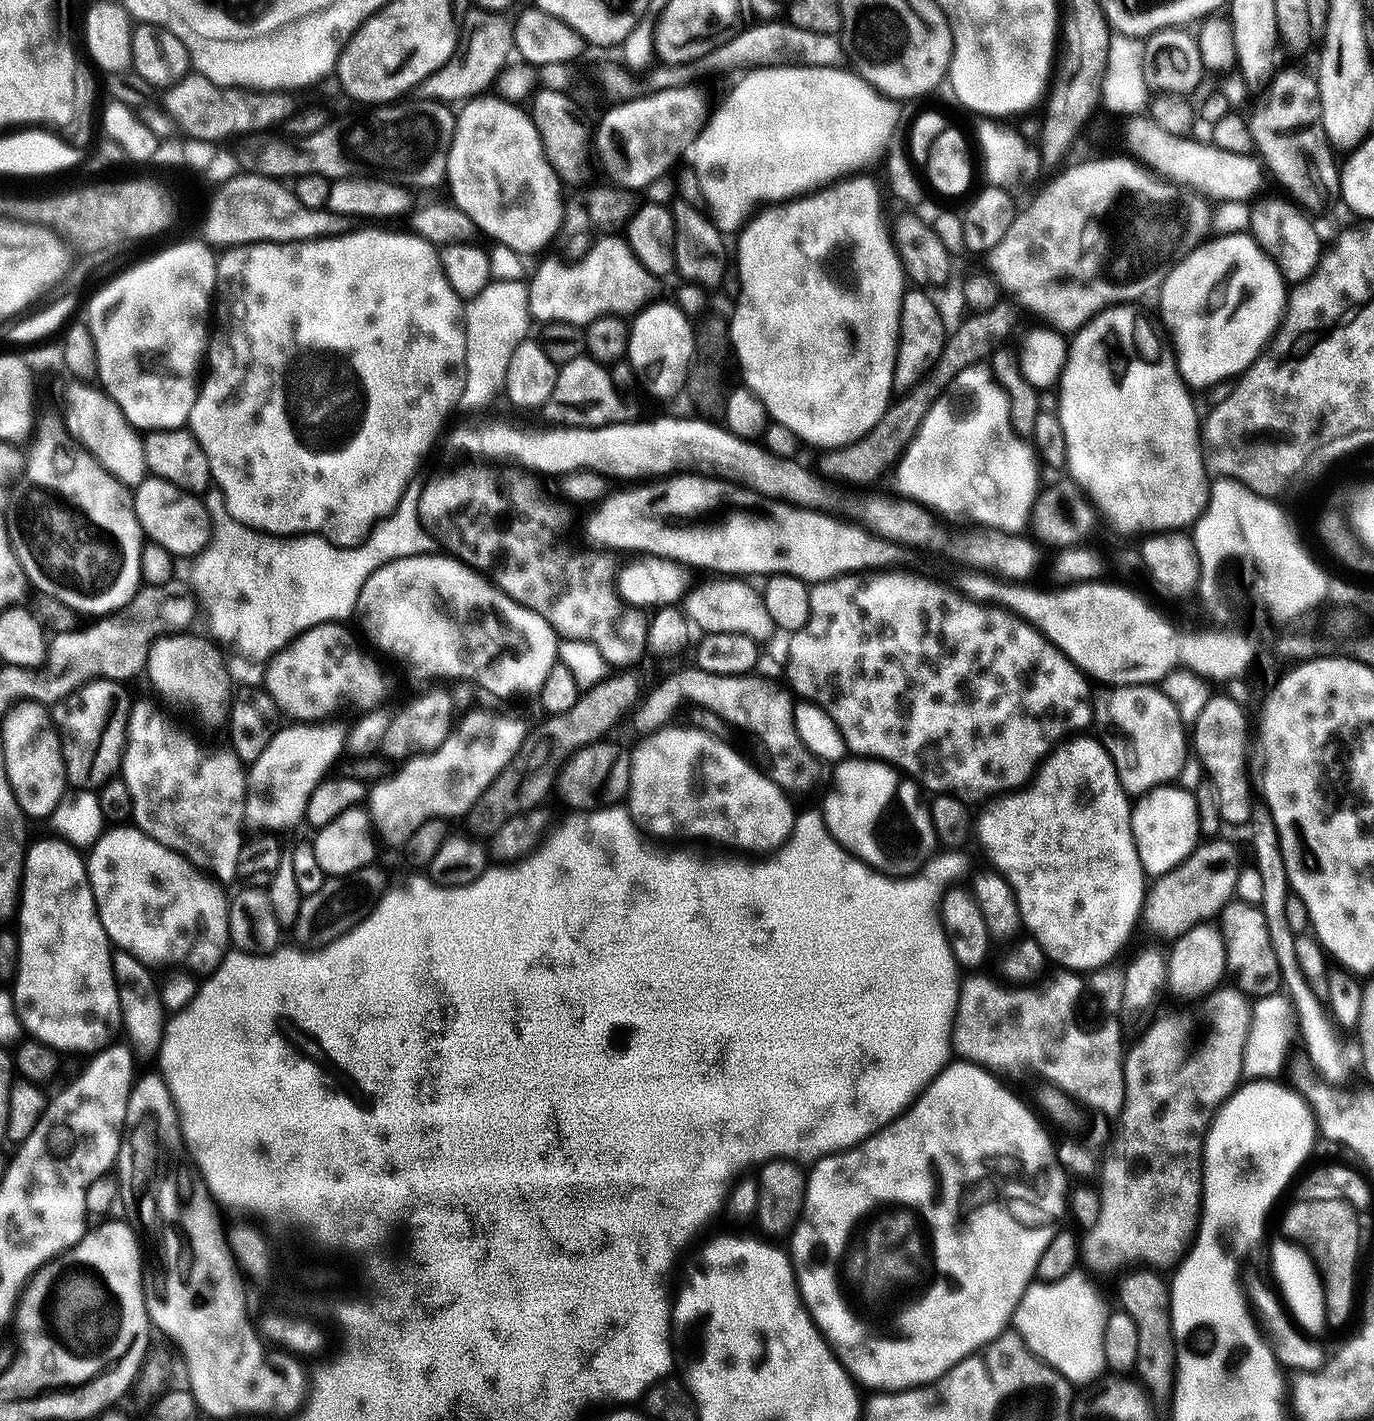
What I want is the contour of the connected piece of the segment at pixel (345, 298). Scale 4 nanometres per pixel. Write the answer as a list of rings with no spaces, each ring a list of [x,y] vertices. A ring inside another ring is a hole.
[[[368,226],[372,228],[360,228],[340,233],[339,236],[322,236],[315,240],[302,240],[299,244],[242,244],[239,248],[230,248],[219,253],[216,261],[216,290],[214,293],[214,327],[210,332],[208,351],[206,353],[206,375],[200,385],[200,393],[196,396],[194,410],[190,412],[187,427],[192,436],[198,438],[202,450],[206,450],[206,462],[210,462],[210,474],[212,484],[222,490],[224,501],[228,507],[228,514],[238,522],[250,526],[255,532],[266,532],[270,536],[323,536],[337,548],[355,548],[363,544],[364,539],[372,532],[372,528],[379,520],[387,518],[398,506],[402,494],[410,481],[417,479],[416,471],[424,460],[424,455],[436,444],[444,423],[452,411],[456,412],[466,386],[466,338],[464,337],[464,325],[462,320],[462,298],[452,287],[444,273],[444,267],[440,261],[437,245],[426,242],[413,234],[405,232],[383,232],[383,227]]]

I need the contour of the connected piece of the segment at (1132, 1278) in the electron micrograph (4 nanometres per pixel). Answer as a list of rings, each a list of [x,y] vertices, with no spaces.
[[[1156,1270],[1132,1272],[1120,1280],[1119,1307],[1130,1318],[1138,1330],[1138,1362],[1134,1372],[1149,1393],[1167,1397],[1172,1391],[1176,1370],[1176,1343],[1172,1341],[1172,1319],[1168,1313],[1169,1285],[1160,1281]]]

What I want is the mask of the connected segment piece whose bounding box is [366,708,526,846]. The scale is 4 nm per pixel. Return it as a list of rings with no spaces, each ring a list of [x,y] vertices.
[[[472,708],[464,717],[455,721],[452,733],[448,735],[442,742],[442,746],[438,746],[432,752],[424,752],[421,756],[409,756],[399,765],[400,768],[393,774],[389,780],[380,780],[375,785],[371,785],[370,791],[366,797],[366,807],[369,815],[372,818],[373,825],[378,833],[379,839],[384,840],[388,844],[396,844],[402,846],[410,838],[410,834],[414,834],[414,830],[418,830],[418,826],[422,826],[422,822],[430,822],[431,820],[438,820],[441,818],[453,818],[452,816],[460,816],[460,818],[467,817],[469,810],[471,810],[478,802],[478,798],[482,798],[482,794],[494,782],[494,778],[498,778],[498,774],[502,774],[502,770],[514,757],[520,753],[521,748],[525,747],[526,739],[524,740],[524,732],[520,729],[520,724],[512,716],[499,716],[496,712],[491,712],[488,708]]]

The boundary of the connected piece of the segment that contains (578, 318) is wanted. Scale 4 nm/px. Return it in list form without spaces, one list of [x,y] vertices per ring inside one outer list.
[[[619,235],[601,236],[592,245],[592,249],[578,260],[571,262],[560,260],[548,260],[545,264],[538,265],[532,281],[527,281],[529,314],[533,321],[561,320],[567,324],[586,326],[600,316],[635,314],[655,297],[652,295],[656,292],[657,277],[652,276],[650,270],[646,270],[646,266],[642,266],[642,262],[638,262],[638,258],[630,250],[627,239],[621,238]]]

